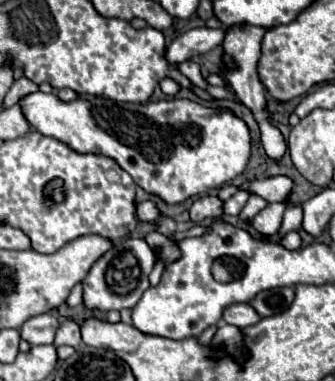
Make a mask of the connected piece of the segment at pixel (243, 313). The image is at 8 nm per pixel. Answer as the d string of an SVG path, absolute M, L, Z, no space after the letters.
M236 303L236 305L230 305L224 309L222 313L222 319L234 327L250 327L252 323L258 323L260 317L256 315L256 311L252 311L252 307L248 303Z

